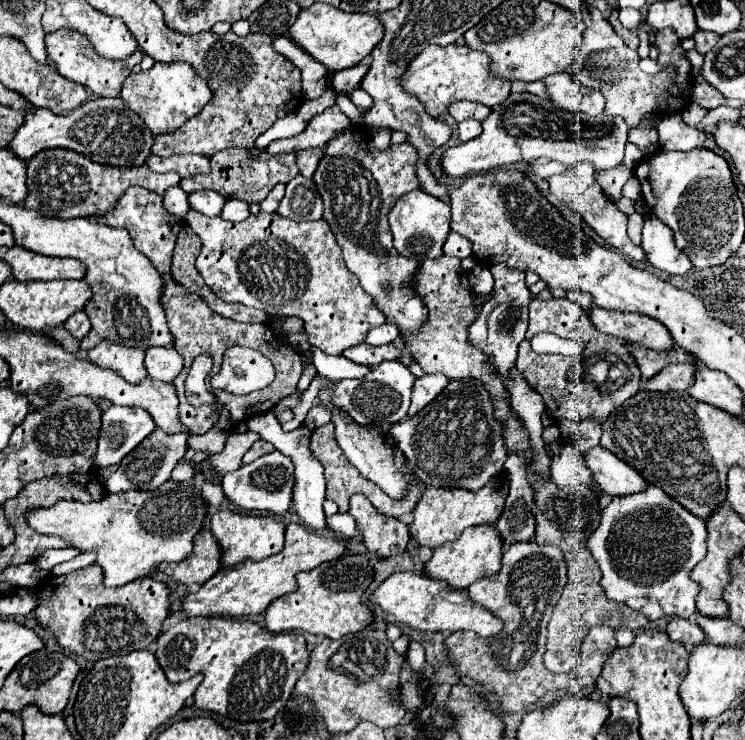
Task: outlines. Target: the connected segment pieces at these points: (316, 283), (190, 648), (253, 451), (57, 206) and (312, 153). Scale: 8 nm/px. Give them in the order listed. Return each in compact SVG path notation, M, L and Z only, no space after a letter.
M189 210L189 216L187 216L187 224L191 226L191 230L201 238L203 242L203 250L197 258L197 270L199 274L203 276L205 284L225 302L239 302L239 304L245 304L245 306L253 306L253 308L259 308L259 310L265 310L269 316L297 316L305 322L305 330L307 330L307 336L309 336L309 342L313 346L317 346L319 350L325 352L325 354L338 356L342 352L352 346L360 344L365 340L365 336L369 334L371 328L375 326L381 326L385 322L385 316L383 312L373 304L371 296L363 292L363 288L359 286L359 280L347 270L345 262L343 262L343 256L341 256L341 248L337 246L335 242L335 236L333 232L329 230L329 224L325 220L317 220L317 222L295 222L295 220L289 220L289 218L281 218L279 214L265 214L265 212L259 212L259 214L251 214L247 220L243 222L227 222L219 216L215 218L209 218L209 216L201 216L201 212L195 212L195 210Z
M187 618L161 634L155 644L155 658L171 684L203 674L203 682L195 692L195 708L237 722L273 720L289 700L299 676L305 674L305 666L309 666L303 634L271 634L249 620Z
M257 440L257 442L249 448L249 452L243 456L243 464L249 464L249 462L257 460L259 456L269 454L271 450L273 450L273 444L269 444L269 442L265 442L265 440Z
M49 148L25 160L27 164L27 200L23 200L23 208L37 210L47 218L71 220L71 218L91 218L97 214L105 214L105 210L113 208L117 198L125 194L129 186L143 186L157 194L165 194L167 188L179 184L179 176L175 172L155 174L147 166L139 168L109 168L81 156L69 148Z
M313 148L313 150L301 150L297 152L297 166L299 166L299 172L301 176L305 178L313 178L313 172L317 170L317 164L323 156L323 150L321 148Z

